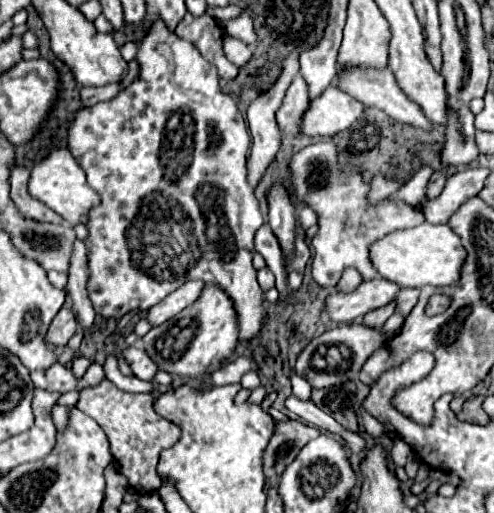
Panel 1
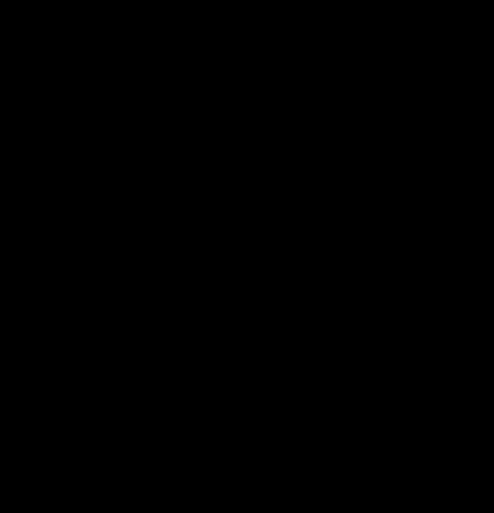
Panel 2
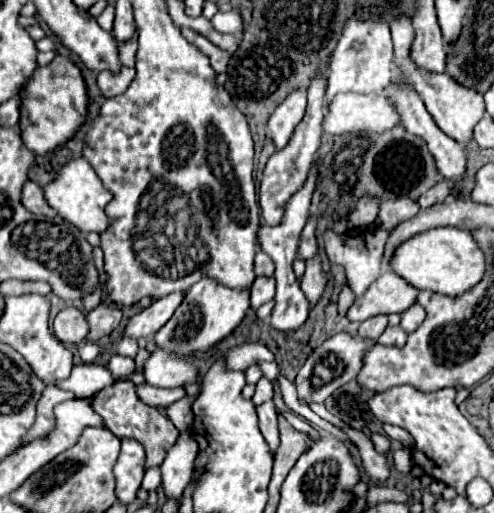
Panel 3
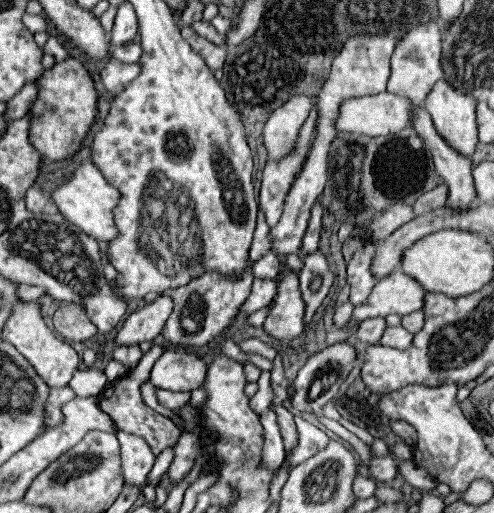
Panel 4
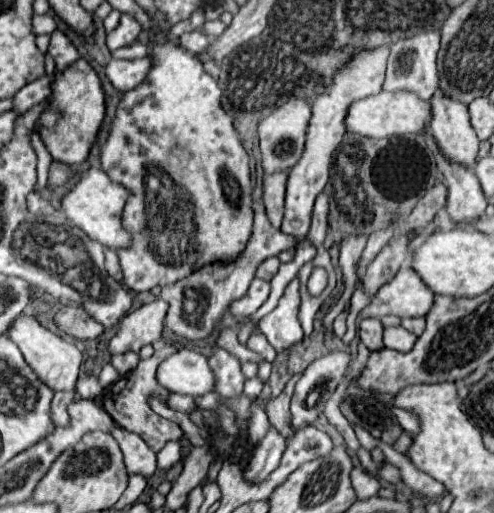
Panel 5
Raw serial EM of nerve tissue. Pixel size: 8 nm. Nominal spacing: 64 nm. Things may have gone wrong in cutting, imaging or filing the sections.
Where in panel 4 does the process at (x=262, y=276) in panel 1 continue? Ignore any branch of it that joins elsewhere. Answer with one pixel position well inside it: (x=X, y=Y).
(x=263, y=293)

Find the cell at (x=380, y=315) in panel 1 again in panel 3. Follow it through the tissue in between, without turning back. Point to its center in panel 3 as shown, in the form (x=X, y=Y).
(x=373, y=328)

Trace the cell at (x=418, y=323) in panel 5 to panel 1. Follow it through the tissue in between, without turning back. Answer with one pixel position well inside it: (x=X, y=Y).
(x=407, y=298)

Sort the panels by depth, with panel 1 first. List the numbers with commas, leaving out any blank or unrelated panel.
1, 3, 4, 5

